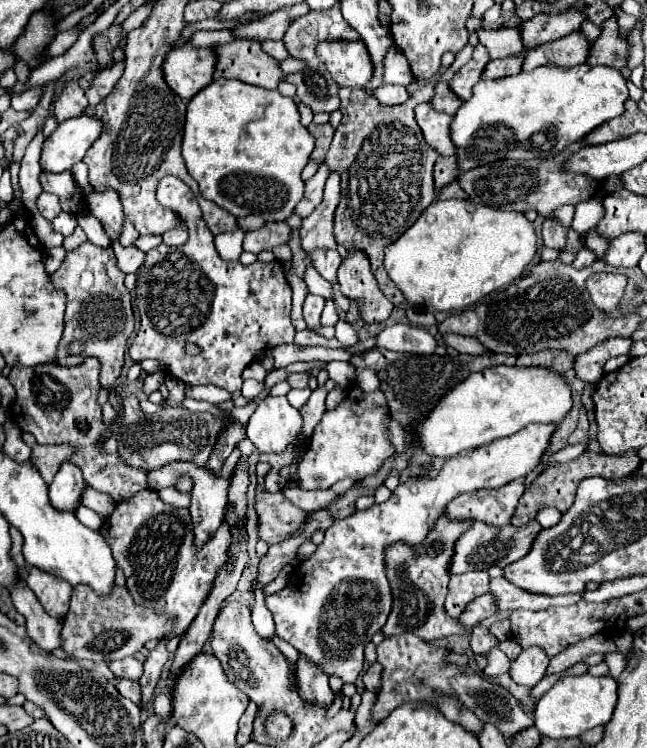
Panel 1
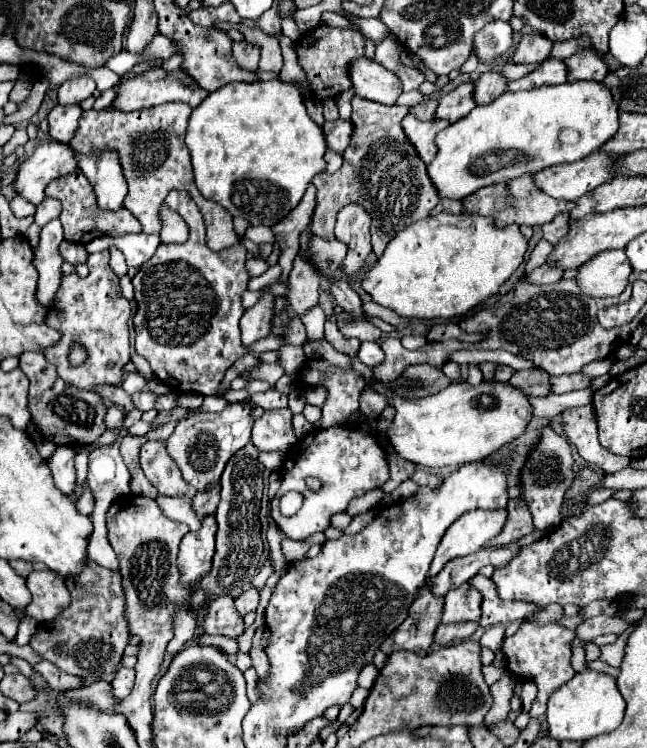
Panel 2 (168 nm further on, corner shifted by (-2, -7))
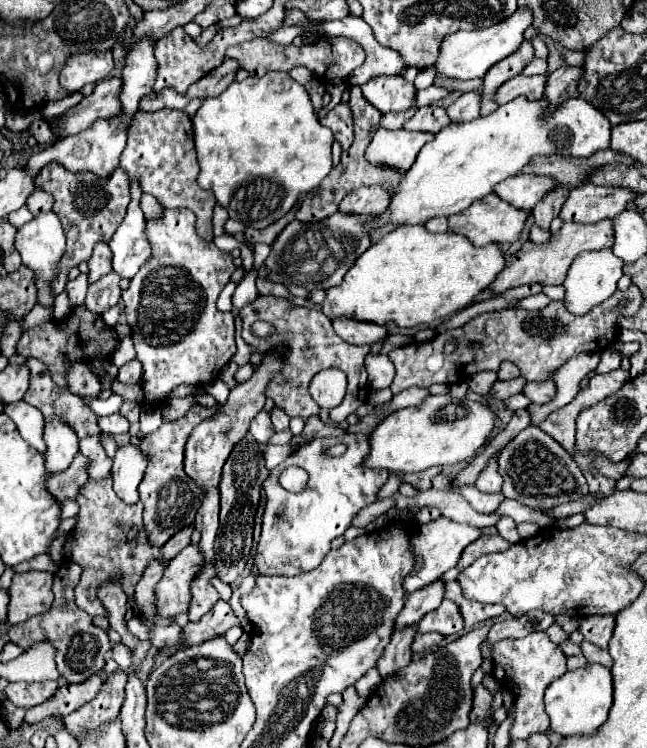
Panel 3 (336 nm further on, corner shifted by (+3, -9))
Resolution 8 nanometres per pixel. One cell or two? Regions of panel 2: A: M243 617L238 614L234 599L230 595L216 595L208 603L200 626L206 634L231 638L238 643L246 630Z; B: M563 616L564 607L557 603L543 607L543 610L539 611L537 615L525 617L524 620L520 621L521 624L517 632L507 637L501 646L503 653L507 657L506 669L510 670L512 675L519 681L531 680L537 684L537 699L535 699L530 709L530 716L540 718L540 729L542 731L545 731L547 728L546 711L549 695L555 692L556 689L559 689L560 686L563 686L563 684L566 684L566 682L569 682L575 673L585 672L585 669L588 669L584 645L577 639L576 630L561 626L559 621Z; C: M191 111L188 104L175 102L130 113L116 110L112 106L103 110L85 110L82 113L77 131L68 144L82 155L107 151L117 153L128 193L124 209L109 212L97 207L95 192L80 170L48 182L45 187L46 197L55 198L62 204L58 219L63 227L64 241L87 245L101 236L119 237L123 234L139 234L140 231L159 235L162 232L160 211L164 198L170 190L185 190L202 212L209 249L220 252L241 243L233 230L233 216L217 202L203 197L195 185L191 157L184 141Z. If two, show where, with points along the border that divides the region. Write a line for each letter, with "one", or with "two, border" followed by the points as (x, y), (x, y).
A: one
B: two, border (576, 636), (572, 640), (570, 647), (571, 666), (576, 672)
C: two, border (124, 209), (126, 208), (130, 211), (140, 224), (142, 230)

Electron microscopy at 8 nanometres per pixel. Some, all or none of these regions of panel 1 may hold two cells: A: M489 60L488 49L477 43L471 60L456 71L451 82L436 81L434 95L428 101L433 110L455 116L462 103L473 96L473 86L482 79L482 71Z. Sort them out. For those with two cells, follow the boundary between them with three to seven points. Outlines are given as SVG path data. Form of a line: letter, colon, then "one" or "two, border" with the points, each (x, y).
A: two, border (448, 82), (447, 86), (464, 101)

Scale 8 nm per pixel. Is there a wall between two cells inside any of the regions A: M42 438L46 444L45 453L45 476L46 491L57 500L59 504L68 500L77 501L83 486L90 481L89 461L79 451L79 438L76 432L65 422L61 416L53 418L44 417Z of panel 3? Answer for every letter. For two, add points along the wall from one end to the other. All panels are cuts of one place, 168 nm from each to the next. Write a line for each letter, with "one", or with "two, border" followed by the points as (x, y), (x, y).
A: two, border (78, 450), (70, 461), (69, 466), (64, 470), (47, 473)

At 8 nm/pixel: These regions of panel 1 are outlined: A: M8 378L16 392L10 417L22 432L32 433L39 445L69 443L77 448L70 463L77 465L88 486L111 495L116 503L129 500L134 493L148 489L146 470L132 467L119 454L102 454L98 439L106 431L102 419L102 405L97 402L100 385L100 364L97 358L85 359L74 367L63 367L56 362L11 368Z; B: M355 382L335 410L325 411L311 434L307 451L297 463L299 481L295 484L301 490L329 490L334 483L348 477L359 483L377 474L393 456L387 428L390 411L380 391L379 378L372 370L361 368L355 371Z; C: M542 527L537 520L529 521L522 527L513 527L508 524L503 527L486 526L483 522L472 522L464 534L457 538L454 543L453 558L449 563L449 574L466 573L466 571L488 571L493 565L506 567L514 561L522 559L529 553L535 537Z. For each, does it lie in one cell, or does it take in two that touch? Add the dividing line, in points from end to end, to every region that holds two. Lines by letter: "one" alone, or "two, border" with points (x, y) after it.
A: one
B: two, border (356, 383), (362, 391), (371, 391), (379, 388)
C: one

